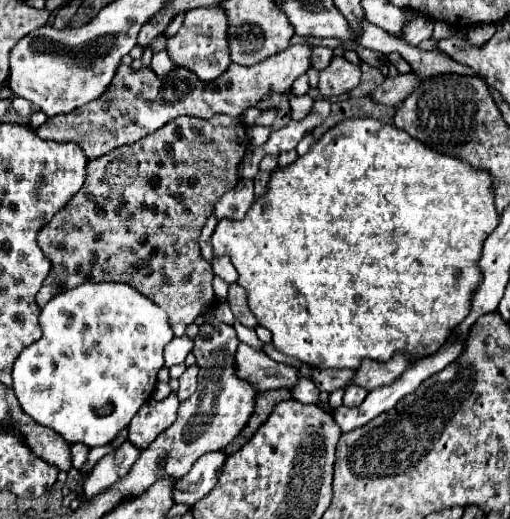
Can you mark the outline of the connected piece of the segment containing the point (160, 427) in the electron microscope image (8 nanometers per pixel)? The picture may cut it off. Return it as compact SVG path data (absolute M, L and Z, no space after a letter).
M176 392L162 402L146 402L128 426L128 442L132 446L140 446L140 450L152 444L158 434L162 434L176 420L178 404L180 400L176 398Z

